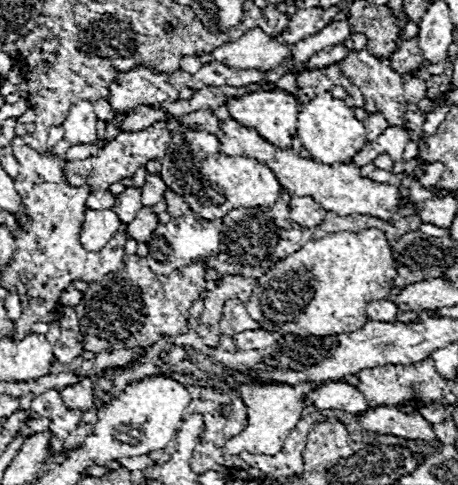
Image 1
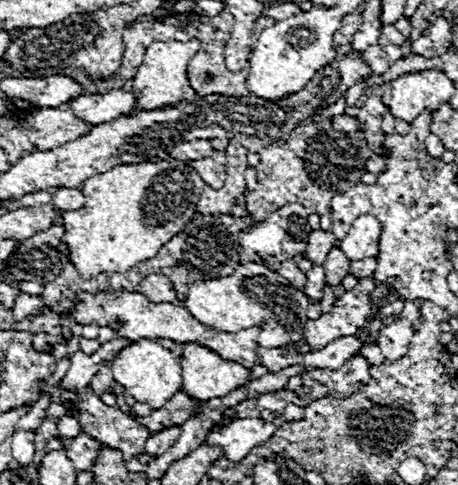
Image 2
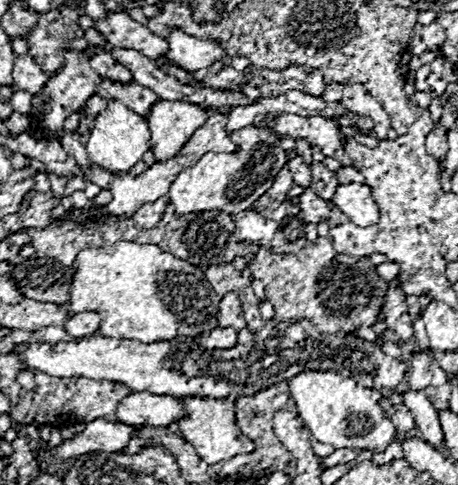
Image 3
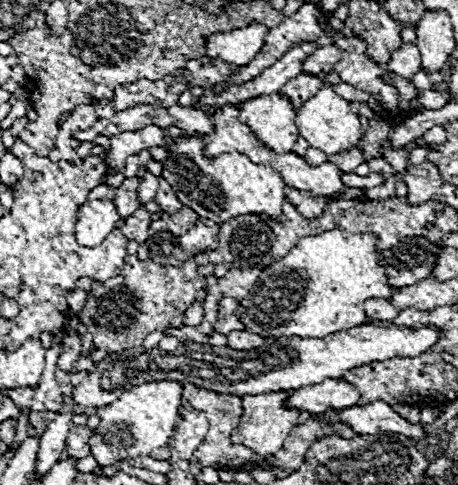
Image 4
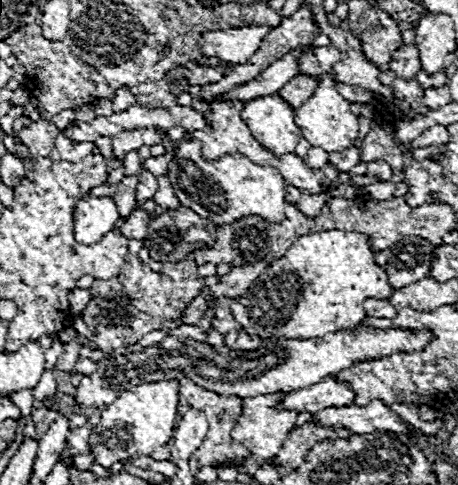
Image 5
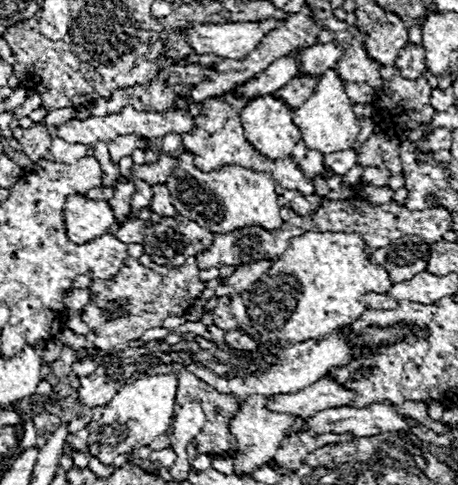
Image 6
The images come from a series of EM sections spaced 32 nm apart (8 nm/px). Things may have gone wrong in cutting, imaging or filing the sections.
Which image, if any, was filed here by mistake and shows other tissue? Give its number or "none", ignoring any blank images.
none

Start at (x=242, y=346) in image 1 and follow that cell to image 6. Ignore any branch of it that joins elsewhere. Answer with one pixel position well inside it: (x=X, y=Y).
(x=238, y=339)

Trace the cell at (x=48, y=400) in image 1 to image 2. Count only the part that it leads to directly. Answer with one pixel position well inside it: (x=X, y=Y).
(x=379, y=57)

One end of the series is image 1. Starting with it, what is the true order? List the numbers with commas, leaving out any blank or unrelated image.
1, 2, 3, 4, 5, 6

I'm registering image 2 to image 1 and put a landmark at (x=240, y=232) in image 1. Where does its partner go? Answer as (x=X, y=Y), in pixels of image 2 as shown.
(x=220, y=255)

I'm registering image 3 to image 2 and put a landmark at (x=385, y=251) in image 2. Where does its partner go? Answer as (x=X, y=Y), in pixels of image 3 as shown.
(x=376, y=190)

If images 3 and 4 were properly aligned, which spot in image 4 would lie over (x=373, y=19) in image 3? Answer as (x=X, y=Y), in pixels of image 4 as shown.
(x=56, y=42)

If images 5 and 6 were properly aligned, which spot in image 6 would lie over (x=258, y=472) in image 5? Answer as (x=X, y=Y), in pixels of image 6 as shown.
(x=253, y=470)

